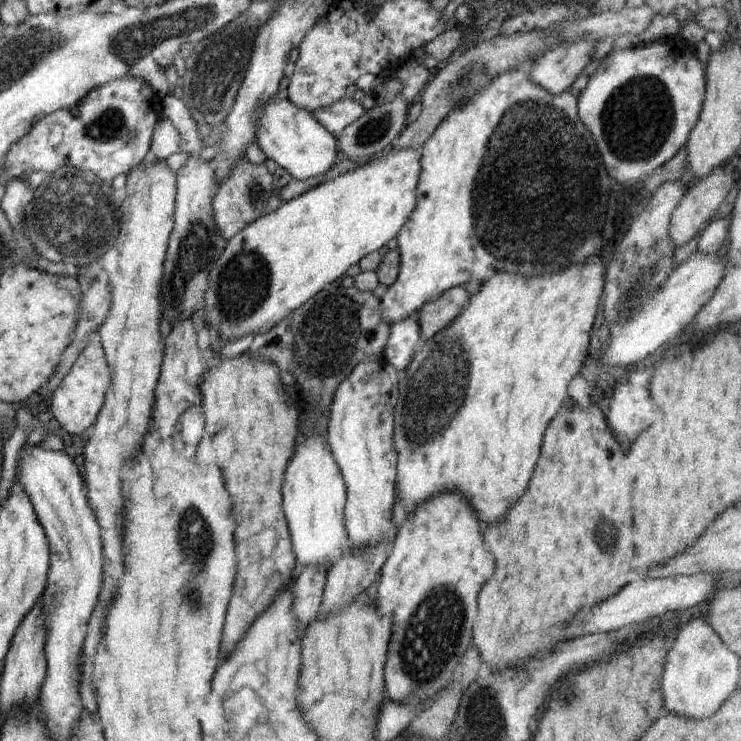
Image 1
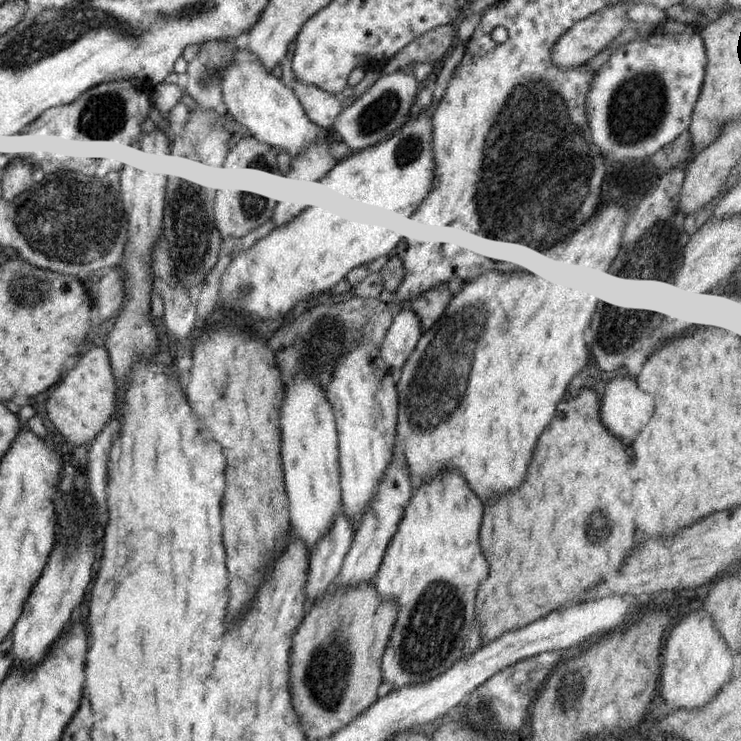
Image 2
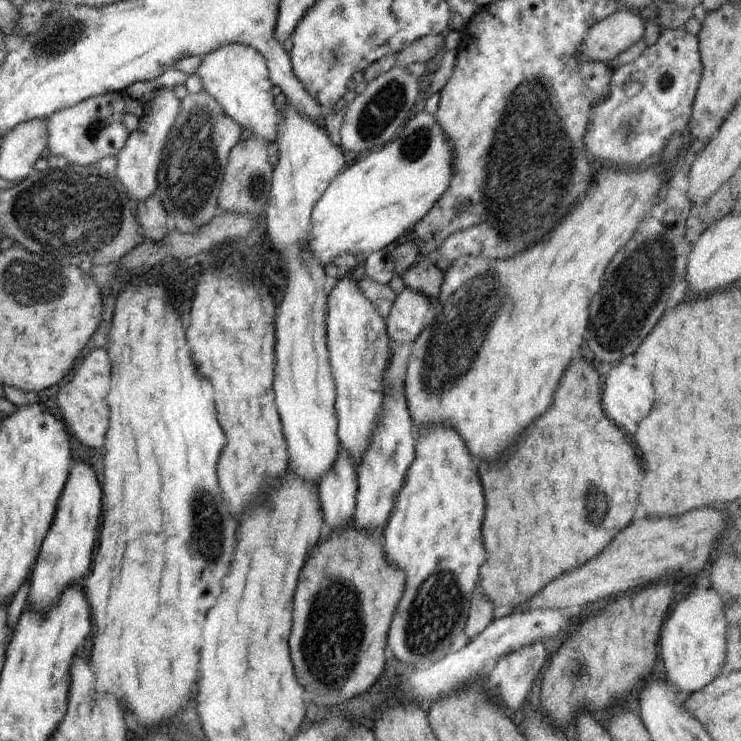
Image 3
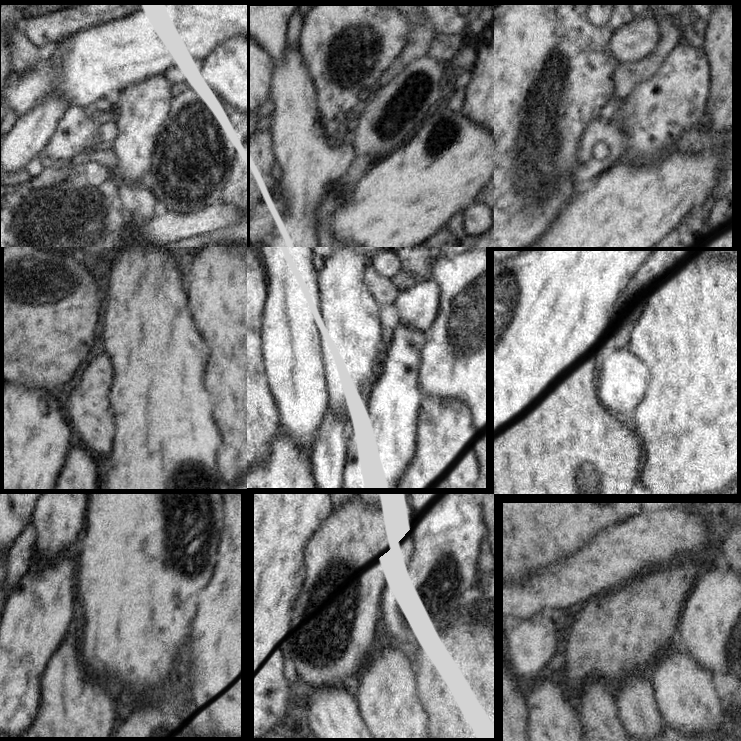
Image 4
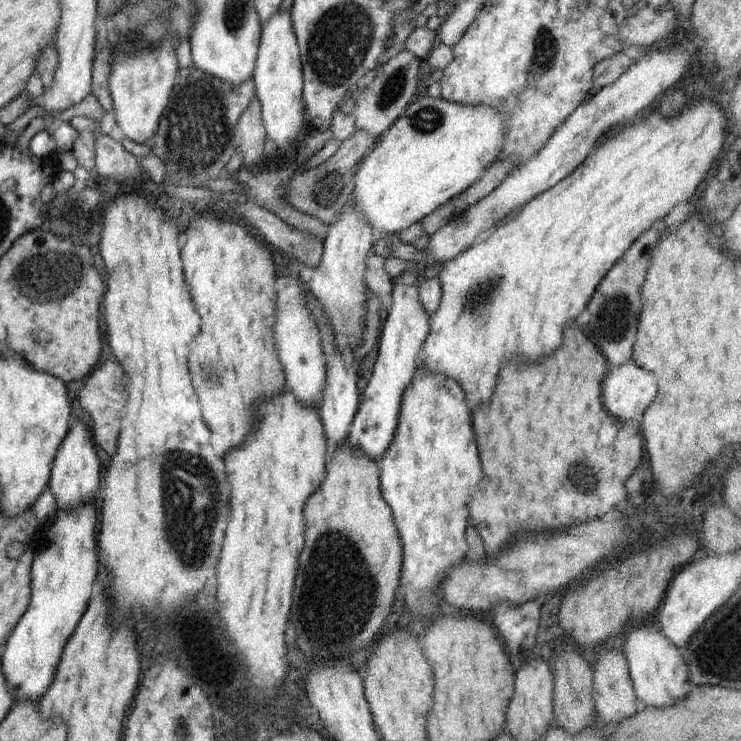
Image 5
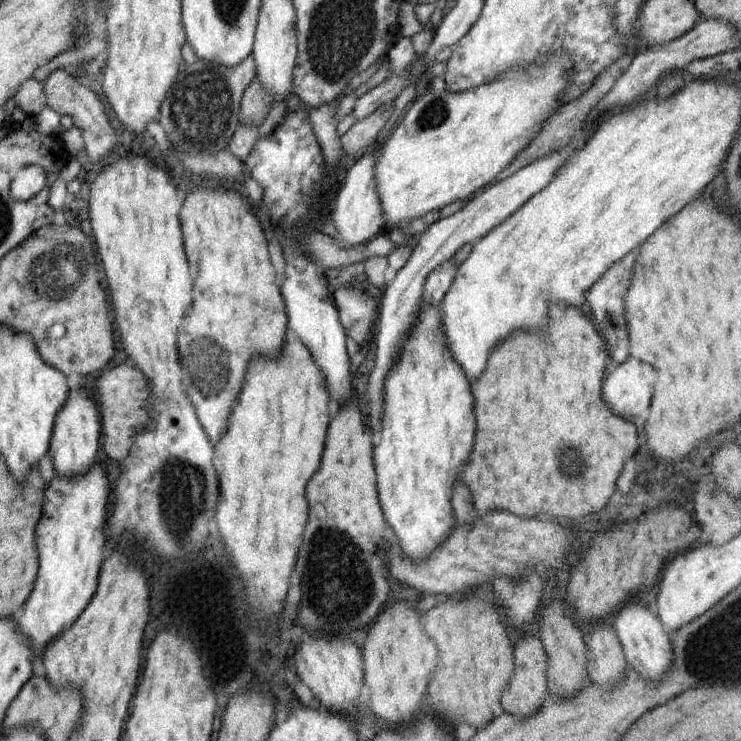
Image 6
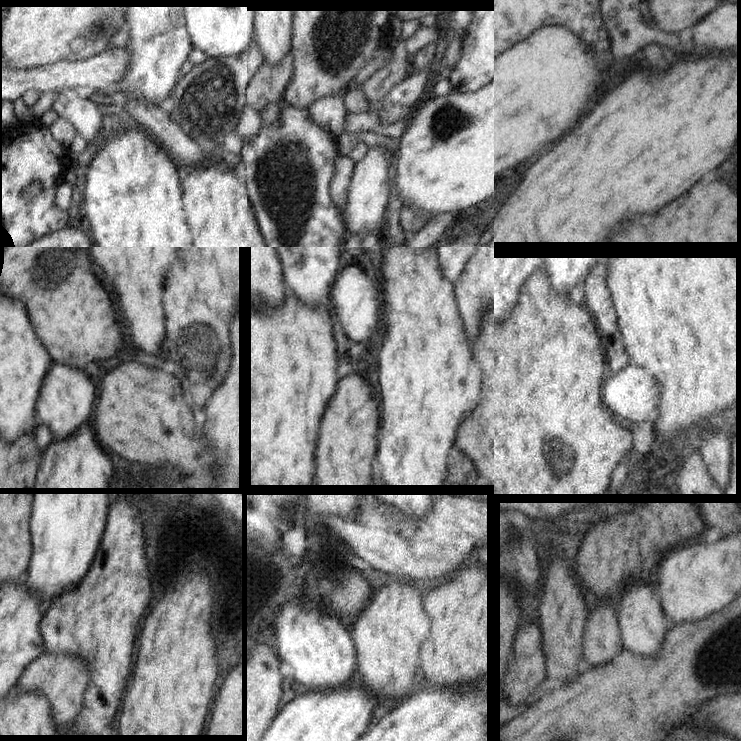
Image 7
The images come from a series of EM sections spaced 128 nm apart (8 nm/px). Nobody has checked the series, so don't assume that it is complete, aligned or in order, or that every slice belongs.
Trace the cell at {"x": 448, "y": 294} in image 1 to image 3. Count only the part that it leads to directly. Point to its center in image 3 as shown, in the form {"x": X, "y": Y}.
{"x": 424, "y": 277}

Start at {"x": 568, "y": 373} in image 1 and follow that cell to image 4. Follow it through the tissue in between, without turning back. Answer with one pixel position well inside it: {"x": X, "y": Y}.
{"x": 519, "y": 328}

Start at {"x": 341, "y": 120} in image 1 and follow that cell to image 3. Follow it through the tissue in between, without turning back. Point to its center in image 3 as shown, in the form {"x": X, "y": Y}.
{"x": 81, "y": 52}

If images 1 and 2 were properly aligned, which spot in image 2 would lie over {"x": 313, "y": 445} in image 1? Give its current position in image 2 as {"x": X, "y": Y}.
{"x": 311, "y": 454}

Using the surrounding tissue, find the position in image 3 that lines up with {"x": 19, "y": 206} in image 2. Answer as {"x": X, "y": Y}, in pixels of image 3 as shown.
{"x": 20, "y": 200}

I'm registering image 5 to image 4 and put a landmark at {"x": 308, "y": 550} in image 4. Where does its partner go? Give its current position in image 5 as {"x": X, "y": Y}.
{"x": 303, "y": 541}

